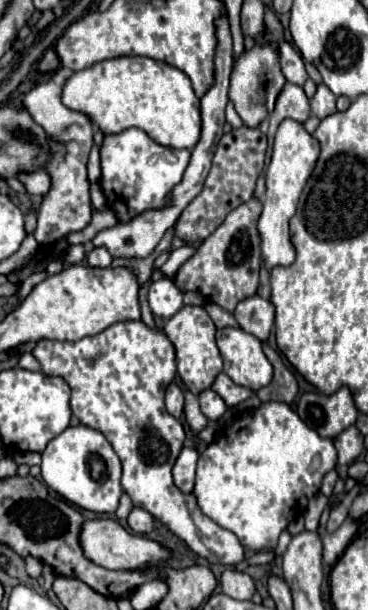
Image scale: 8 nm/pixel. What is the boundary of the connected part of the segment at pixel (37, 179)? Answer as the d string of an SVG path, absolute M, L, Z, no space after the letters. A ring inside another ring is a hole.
M37 170L37 172L21 172L19 174L19 180L23 182L27 194L31 194L31 196L43 196L43 194L47 194L47 190L51 186L49 176L43 170Z

